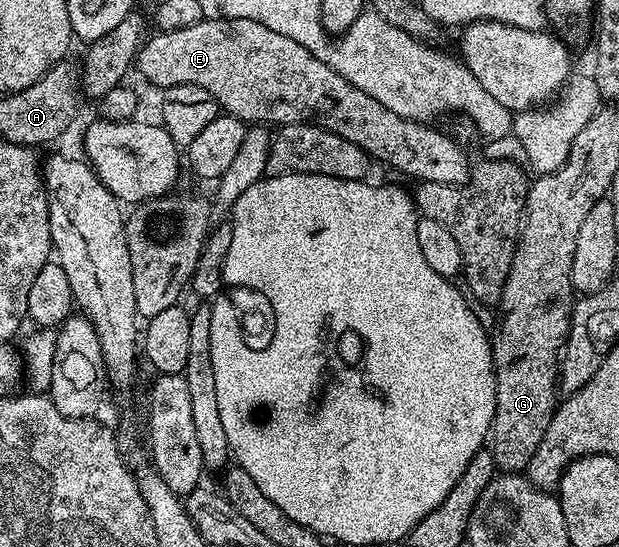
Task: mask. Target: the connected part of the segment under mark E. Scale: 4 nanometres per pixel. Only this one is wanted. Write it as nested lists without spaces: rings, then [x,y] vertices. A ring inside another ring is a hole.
[[[203,17],[195,25],[187,25],[187,29],[157,31],[153,36],[150,34],[137,53],[135,71],[158,89],[175,85],[199,85],[199,89],[207,89],[207,93],[215,97],[222,112],[243,119],[249,125],[311,123],[314,127],[322,127],[359,145],[359,149],[363,149],[370,160],[377,162],[378,159],[381,163],[390,163],[395,170],[402,171],[421,183],[460,187],[469,180],[471,159],[465,156],[464,149],[451,136],[436,131],[433,128],[436,126],[416,123],[413,119],[391,113],[387,105],[379,105],[375,97],[363,93],[363,89],[355,89],[351,81],[339,77],[335,69],[331,69],[329,64],[319,61],[311,52],[303,49],[299,41],[291,41],[291,37],[275,33],[275,29],[267,29],[267,25],[259,21],[216,18]]]

